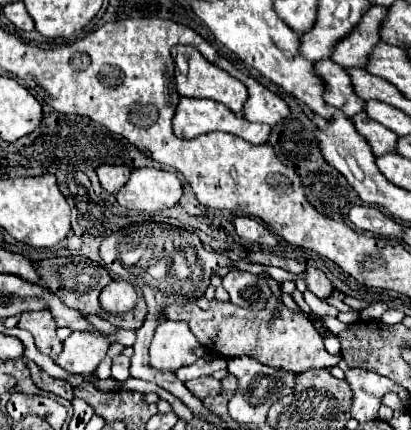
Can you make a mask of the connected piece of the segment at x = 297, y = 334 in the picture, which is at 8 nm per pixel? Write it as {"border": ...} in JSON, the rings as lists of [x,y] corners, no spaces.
{"border":[[[274,296],[274,302],[270,302],[266,310],[246,310],[230,302],[222,304],[216,300],[210,302],[208,310],[200,310],[194,302],[188,302],[184,306],[166,308],[164,318],[188,322],[198,342],[202,342],[202,346],[206,346],[208,352],[222,354],[224,358],[252,356],[266,366],[292,370],[296,374],[306,372],[310,368],[332,368],[340,362],[338,354],[332,356],[326,352],[322,336],[304,314],[296,314],[288,310],[284,304],[280,304],[280,318],[272,320],[272,314],[276,308],[278,308],[276,296]]]}

